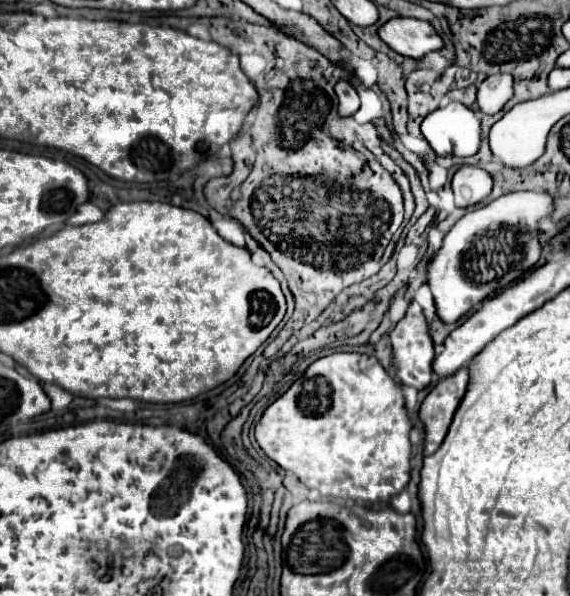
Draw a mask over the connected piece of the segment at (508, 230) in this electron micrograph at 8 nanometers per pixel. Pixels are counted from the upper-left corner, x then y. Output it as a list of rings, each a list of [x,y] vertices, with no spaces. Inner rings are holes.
[[[512,192],[512,194],[504,194],[498,200],[486,204],[484,208],[464,214],[454,224],[454,228],[446,234],[440,252],[428,264],[428,284],[430,284],[432,296],[434,296],[434,302],[438,308],[438,316],[442,322],[456,322],[470,308],[478,306],[488,296],[492,296],[500,288],[508,286],[516,278],[520,278],[522,272],[526,272],[528,268],[532,268],[538,262],[538,258],[540,258],[540,246],[536,240],[538,220],[546,218],[552,212],[552,206],[554,206],[554,202],[552,202],[552,198],[548,198],[548,194]],[[522,232],[528,232],[528,236],[530,236],[528,242],[518,238]]]

